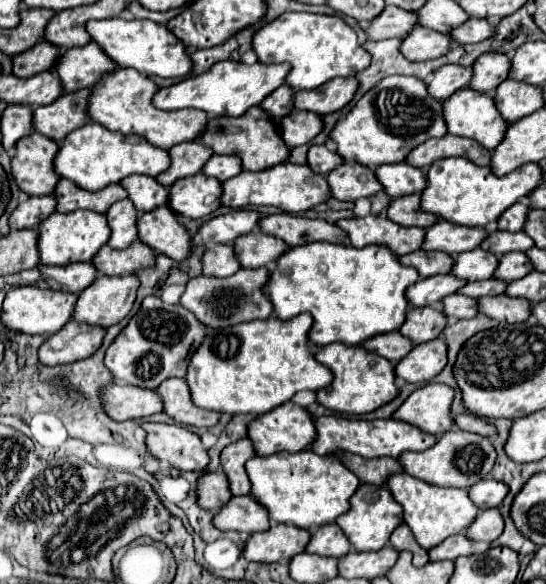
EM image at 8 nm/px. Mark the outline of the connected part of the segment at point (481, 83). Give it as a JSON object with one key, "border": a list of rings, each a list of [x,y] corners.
{"border":[[[485,52],[473,62],[473,76],[469,88],[477,92],[493,92],[493,88],[503,82],[509,74],[509,58],[499,52]]]}

